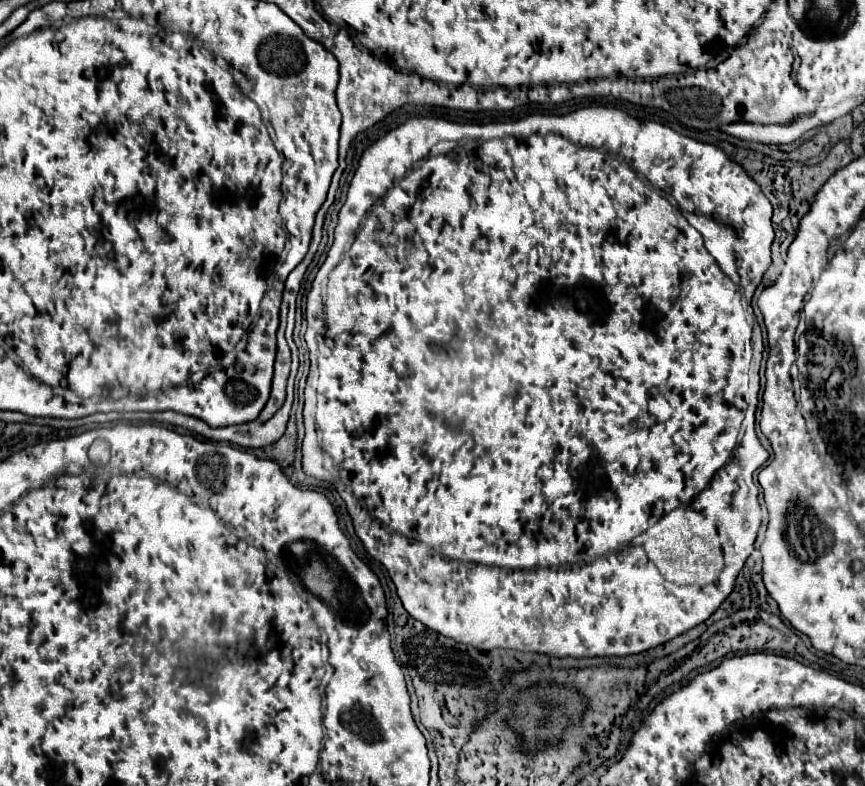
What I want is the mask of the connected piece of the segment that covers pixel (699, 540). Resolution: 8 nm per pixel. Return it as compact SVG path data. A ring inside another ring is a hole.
M591 106L591 108L581 108L581 110L575 110L575 112L571 112L571 113L569 113L569 114L565 114L565 115L546 115L546 114L534 114L534 115L529 115L529 116L527 116L527 117L525 117L525 118L523 118L523 119L520 119L520 120L517 120L517 121L511 121L511 122L506 122L506 123L501 123L501 122L491 122L491 123L487 123L487 124L473 124L473 123L471 123L471 124L469 124L469 123L455 123L455 122L451 122L451 121L448 121L448 120L437 120L437 118L411 118L411 120L407 120L407 122L405 122L405 124L401 124L401 126L399 126L399 128L395 128L395 130L391 130L391 132L387 132L387 134L385 134L385 136L383 136L383 138L379 138L379 140L377 140L377 142L375 142L375 144L371 144L371 146L369 146L369 148L367 148L367 150L365 150L365 152L363 152L363 156L361 156L361 160L359 160L359 168L357 168L357 170L355 170L355 176L353 176L353 180L351 180L351 186L349 186L349 192L347 192L347 200L345 200L345 204L343 204L343 208L341 208L341 210L339 210L339 222L337 222L337 226L335 226L335 230L334 230L334 241L333 241L333 244L332 244L332 246L331 246L331 248L330 248L330 250L329 250L329 252L328 252L328 254L327 254L327 258L326 258L326 260L325 260L325 262L324 262L324 263L323 263L323 265L322 265L322 266L321 266L321 268L319 268L319 271L318 271L318 272L317 272L317 275L316 275L316 276L315 276L315 279L314 279L314 280L313 280L313 288L311 288L311 289L310 289L310 291L309 291L309 292L308 292L308 294L307 294L307 303L306 303L306 312L305 312L305 317L306 317L306 321L307 321L307 330L306 330L306 332L305 332L305 335L304 335L304 339L305 339L305 341L306 341L306 343L307 343L307 346L308 346L308 349L309 349L309 360L319 360L319 386L317 386L317 380L307 380L307 386L305 386L305 410L303 410L303 416L305 416L305 440L303 440L303 470L305 470L305 474L307 474L307 476L313 476L313 478L316 478L316 479L318 479L318 480L327 480L327 482L329 482L329 481L331 481L331 482L333 482L333 483L334 483L334 484L335 484L335 485L338 485L338 484L339 484L339 481L342 481L342 478L343 478L343 486L339 486L339 494L341 494L341 498L343 498L343 500L345 500L345 504L347 504L347 510L349 510L349 514L351 514L351 518L353 518L353 526L355 526L355 532L357 532L357 536L359 536L359 538L361 538L361 542L363 542L363 546L365 546L365 550L367 550L367 552L369 552L369 554L371 554L371 556L373 556L373 558L375 558L375 560L379 560L379 562L381 562L381 564L383 564L383 566L385 566L385 568L387 568L387 572L389 572L389 576L391 576L391 580L393 580L393 584L395 584L395 586L397 586L397 594L399 594L399 598L401 598L401 602L403 602L403 608L405 608L405 610L407 610L407 612L409 612L409 614L411 614L411 616L413 616L413 618L415 618L415 620L419 620L419 622L421 622L421 624L425 624L425 626L427 626L427 628L431 628L431 630L435 630L435 632L439 632L439 634L443 634L443 636L447 636L447 638L451 638L451 640L457 640L457 642L463 642L463 644L469 644L469 646L473 646L473 648L477 648L477 650L495 650L495 648L503 648L503 650L519 650L519 652L537 652L537 654L547 654L547 656L557 656L557 658L565 658L565 656L571 656L571 658L597 658L597 656L599 656L599 658L621 658L621 656L629 656L629 654L637 654L637 652L643 652L643 650L649 650L649 648L655 648L655 646L659 646L659 644L665 644L665 642L669 642L669 640L673 640L673 638L675 638L675 636L679 636L679 634L683 634L683 632L687 632L687 630L691 630L691 628L695 628L695 626L699 626L699 624L701 624L701 622L705 622L705 620L707 620L707 618L709 618L709 616L711 616L711 614L713 614L713 612L715 612L715 610L717 610L717 608L719 608L719 606L721 606L721 604L723 604L723 600L725 600L725 598L727 598L727 596L729 596L729 594L731 594L731 592L733 592L733 586L735 586L735 580L737 580L737 576L739 576L739 572L741 572L741 568L743 568L743 564L745 564L745 560L747 560L747 558L749 558L749 554L751 554L751 550L753 550L753 542L755 542L755 536L757 536L757 530L759 530L759 526L761 526L761 506L759 506L759 500L757 500L757 486L755 486L755 482L753 482L753 472L755 472L755 470L757 470L757 468L759 468L759 466L761 466L761 464L763 464L763 462L765 462L765 460L767 460L767 458L769 458L769 454L767 454L767 450L763 450L763 446L761 446L761 444L759 444L759 440L757 440L757 435L756 435L756 432L755 432L755 412L756 412L756 409L757 409L757 403L758 403L758 402L757 402L757 391L758 391L758 388L759 388L759 385L760 385L760 377L759 377L759 369L760 369L760 360L762 360L762 352L763 352L763 350L764 350L764 345L763 345L763 339L762 339L762 333L761 333L761 328L760 328L760 326L759 326L759 324L758 324L758 323L757 323L757 322L756 322L756 319L755 319L755 315L754 315L754 313L753 313L753 309L752 309L752 307L751 307L751 300L752 300L752 297L753 297L753 295L754 295L754 292L755 292L755 288L757 288L757 286L759 286L759 282L761 282L761 278L763 278L763 274L765 274L765 270L767 270L767 268L769 268L769 266L771 266L771 242L773 242L773 228L771 228L771 216L773 216L773 206L771 206L771 202L769 202L769 198L767 198L767 196L765 196L765 194L763 194L763 190L761 190L761 186L759 186L759 184L757 184L757 182L755 182L755 180L753 180L753 178L751 178L751 176L749 176L749 174L747 174L747 172L745 172L745 168L743 168L743 166L739 166L739 164L737 164L737 162L735 162L735 160L731 160L731 158L729 158L729 156L727 156L727 154L725 154L725 152L723 152L723 150L721 150L721 148L717 148L717 146L713 146L713 144L705 144L705 142L699 142L699 140L693 140L693 138L687 138L687 136L681 136L681 134L677 134L677 132L675 132L675 130L671 130L671 128L667 128L667 126L663 126L663 124L661 124L661 123L659 123L659 122L656 122L656 121L652 121L652 120L639 120L639 119L636 119L636 118L631 118L631 116L629 116L629 114L625 114L625 112L621 112L621 110L617 110L617 108L605 108L605 106ZM449 141L450 141L450 144L451 144L451 145L450 145L450 146L452 146L452 148L451 148L451 152L447 152L447 154L437 154L437 153L436 153L436 152L438 152L438 151L439 151L439 150L438 150L438 149L439 149L439 148L441 148L441 146L443 146L443 145L447 145L447 143L448 143L448 142L449 142ZM749 377L750 377L750 381L751 381L751 383L756 383L756 391L754 391L754 392L753 392L753 393L752 393L752 398L749 398L749 399L747 399L747 398L746 398L746 402L745 402L745 398L743 398L743 396L745 396L745 392L747 392L747 386L749 386ZM741 422L743 422L743 423L742 423L742 425L743 425L743 436L741 436L741 442L739 442L739 443L738 443L738 444L737 444L737 434L739 434L739 426L741 426ZM377 446L397 446L397 455L396 455L396 454L394 454L394 453L393 453L393 450L390 450L390 452L389 452L389 450L375 450L375 448L377 448ZM715 472L717 472L717 476L715 476L715 482L717 482L717 484L709 484L709 480L711 480L711 478L713 478L713 474L715 474ZM387 516L389 516L389 518L391 518L391 520L389 520L389 522L385 522L385 518L387 518Z

